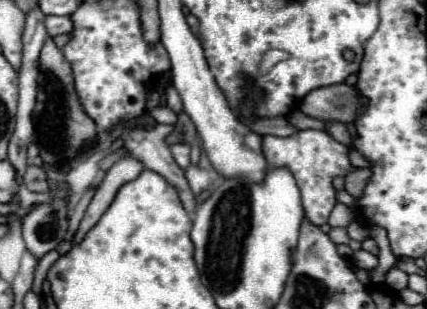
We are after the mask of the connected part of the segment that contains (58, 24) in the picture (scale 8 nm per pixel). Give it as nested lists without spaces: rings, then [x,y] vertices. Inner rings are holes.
[[[48,16],[46,30],[50,36],[68,34],[68,32],[72,32],[72,18],[70,16]]]

